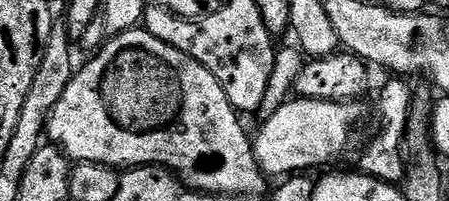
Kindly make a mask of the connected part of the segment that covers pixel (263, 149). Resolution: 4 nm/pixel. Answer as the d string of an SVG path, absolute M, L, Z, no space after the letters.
M304 97L290 99L278 108L277 113L268 121L259 125L259 134L254 134L253 148L259 161L259 168L264 174L275 179L283 179L288 175L299 175L311 171L314 165L327 165L335 161L351 145L351 136L355 133L355 124L363 117L362 104L344 103L341 101L310 101Z

